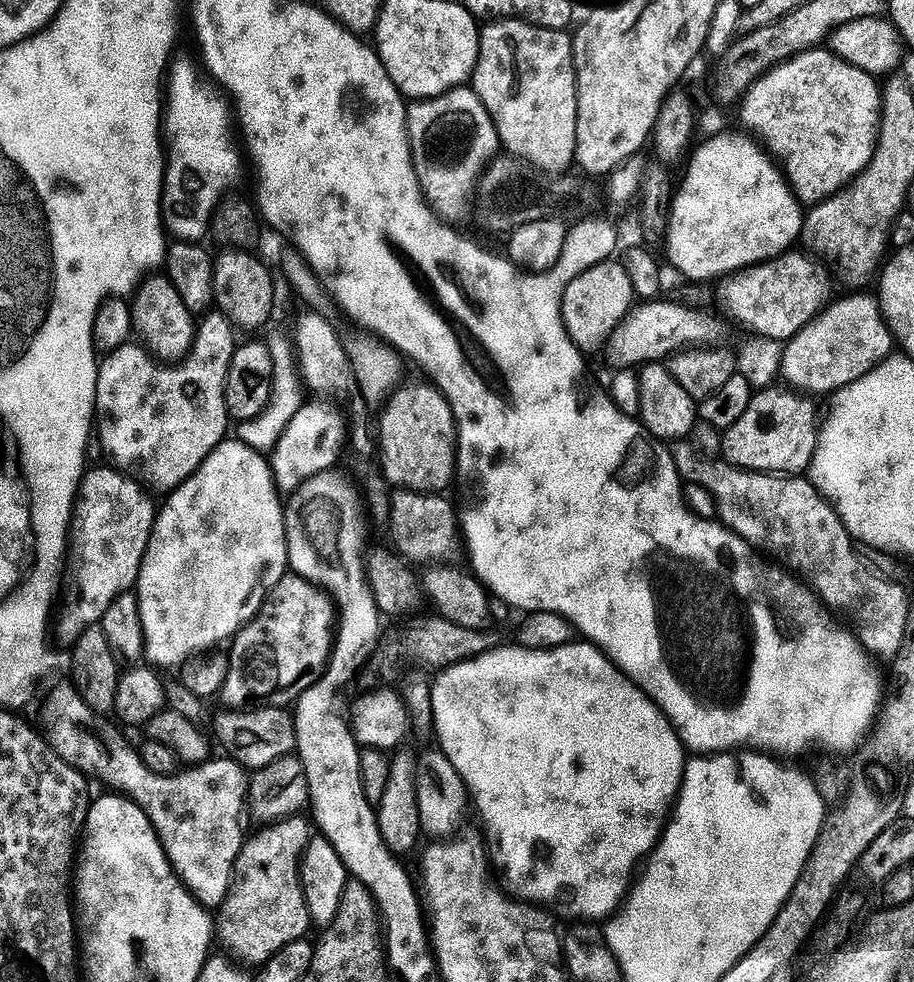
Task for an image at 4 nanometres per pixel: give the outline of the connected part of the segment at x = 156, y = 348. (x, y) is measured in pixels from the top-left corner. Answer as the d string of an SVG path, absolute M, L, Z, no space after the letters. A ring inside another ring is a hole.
M156 274L145 279L135 293L134 301L136 300L136 304L131 305L132 326L139 343L157 361L180 362L191 352L198 328L194 323L193 312L182 302L182 298L171 279L167 275L160 275Z

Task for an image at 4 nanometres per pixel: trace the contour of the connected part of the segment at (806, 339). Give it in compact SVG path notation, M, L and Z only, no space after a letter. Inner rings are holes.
M856 292L847 295L840 302L832 306L827 305L821 313L805 326L792 340L787 341L783 349L781 363L781 379L786 380L795 391L804 390L806 394L834 394L846 385L853 384L858 378L862 378L883 360L887 360L893 353L895 337L885 323L883 313L880 310L879 301L872 295L866 296L864 292Z

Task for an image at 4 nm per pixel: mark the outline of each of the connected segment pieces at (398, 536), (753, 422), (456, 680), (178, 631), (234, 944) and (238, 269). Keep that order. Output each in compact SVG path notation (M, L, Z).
M396 490L390 496L390 525L392 524L392 540L396 543L395 551L405 561L413 560L416 564L430 564L428 566L444 566L456 556L456 551L462 548L462 524L458 519L458 512L452 509L452 504L440 494L426 492L409 492Z
M760 390L755 393L742 418L730 426L730 430L722 436L722 456L733 468L741 468L744 472L767 472L769 474L796 474L799 468L807 469L812 463L812 455L816 450L818 435L818 416L811 399L798 400L797 395L787 396L784 392Z
M573 642L561 648L501 646L481 656L461 660L459 664L443 669L437 676L440 677L437 678L436 685L430 688L434 736L436 740L440 739L439 751L444 753L464 780L474 812L476 808L493 846L496 847L497 858L508 867L504 872L508 879L507 891L517 901L527 902L532 906L552 904L555 900L560 900L561 910L580 920L576 922L596 922L592 920L603 921L611 917L623 905L642 861L651 857L656 845L660 843L670 813L679 797L680 783L684 781L684 741L680 739L667 716L591 642Z
M237 438L225 439L205 458L200 469L165 499L168 501L164 509L163 506L159 509L148 549L140 561L138 581L146 654L158 662L161 669L172 668L182 660L189 661L193 654L201 653L198 651L210 644L231 641L260 613L265 597L252 596L260 584L260 575L268 571L268 584L273 586L289 571L286 508L280 505L280 499L271 463Z
M289 818L281 820L279 824L264 826L259 829L260 833L256 837L249 839L240 851L239 858L234 865L234 879L228 896L218 909L218 940L225 944L234 955L237 956L239 963L256 964L262 966L282 946L286 946L295 940L305 939L309 935L310 917L304 891L300 885L300 869L298 863L304 848L307 847L310 839L308 824L304 818Z
M224 250L219 253L221 256L217 255L214 260L214 267L216 273L214 274L214 290L216 291L216 299L214 301L215 307L219 309L219 311L223 312L224 317L226 317L229 322L231 322L233 329L241 330L240 328L245 328L246 331L252 332L255 328L260 328L264 323L267 322L268 319L272 316L272 307L276 304L276 284L272 281L272 276L268 273L269 265L265 263L263 259L259 255L250 253L250 252L234 252L231 250Z

